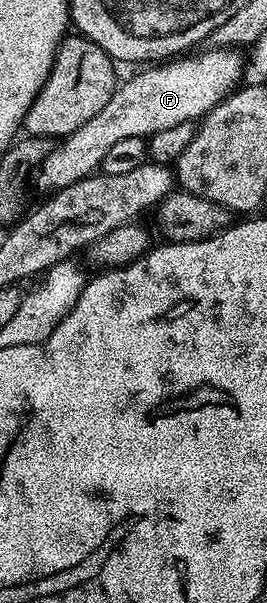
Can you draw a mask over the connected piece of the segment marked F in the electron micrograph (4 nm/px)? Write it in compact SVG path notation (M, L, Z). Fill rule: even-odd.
M208 47L205 50L205 53L193 52L145 68L148 69L145 73L134 74L125 85L124 82L117 84L106 107L88 123L65 136L40 162L38 174L49 185L49 190L65 189L83 177L93 176L100 169L106 151L110 151L118 139L147 139L165 127L203 118L215 105L219 105L241 84L246 61L244 57L239 57L236 49Z

